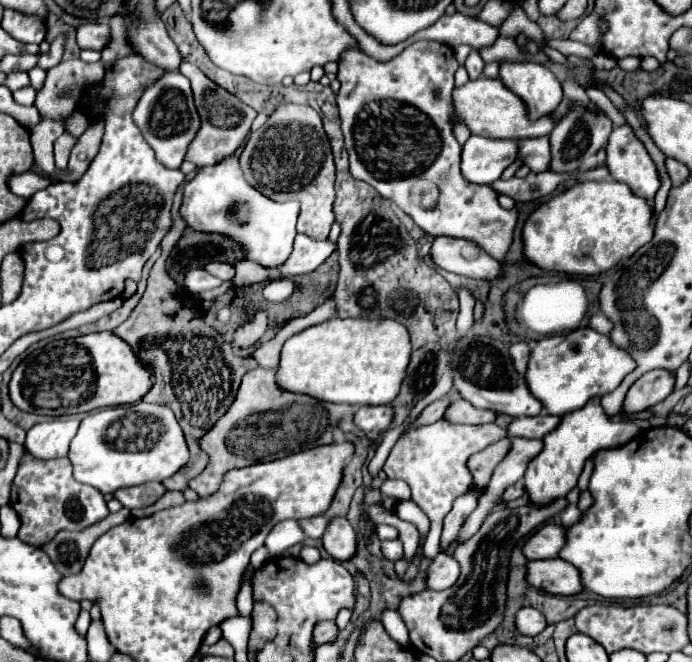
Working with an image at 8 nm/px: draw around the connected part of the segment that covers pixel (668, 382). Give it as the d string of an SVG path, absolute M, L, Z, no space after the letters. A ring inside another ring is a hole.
M652 370L638 378L626 394L626 402L622 404L624 414L644 412L664 398L668 398L674 390L674 374L666 370Z

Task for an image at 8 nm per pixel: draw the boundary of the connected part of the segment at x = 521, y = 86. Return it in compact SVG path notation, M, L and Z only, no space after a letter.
M502 62L500 80L510 92L522 98L530 120L550 116L564 98L560 82L542 64Z

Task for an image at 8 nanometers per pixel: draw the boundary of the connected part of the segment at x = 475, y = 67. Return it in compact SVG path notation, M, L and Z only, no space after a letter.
M470 52L470 56L468 56L464 66L466 66L470 78L480 78L482 76L482 68L484 68L484 60L480 58L478 52Z

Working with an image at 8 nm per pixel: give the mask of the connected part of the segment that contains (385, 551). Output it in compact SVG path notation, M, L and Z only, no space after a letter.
M385 540L381 542L381 551L384 558L396 562L404 556L400 540Z

